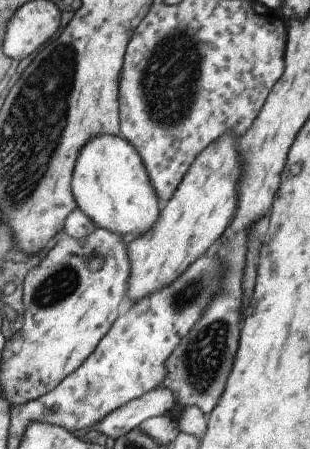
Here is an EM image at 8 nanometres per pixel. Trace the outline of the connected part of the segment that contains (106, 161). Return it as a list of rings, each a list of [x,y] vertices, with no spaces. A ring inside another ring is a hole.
[[[122,136],[94,137],[84,149],[73,172],[73,193],[79,207],[97,224],[125,238],[146,234],[160,217],[161,203],[150,182],[140,151]]]

